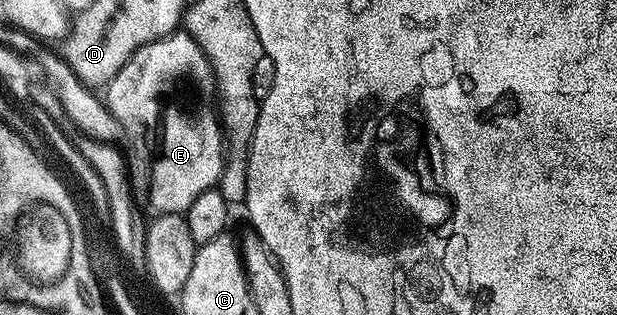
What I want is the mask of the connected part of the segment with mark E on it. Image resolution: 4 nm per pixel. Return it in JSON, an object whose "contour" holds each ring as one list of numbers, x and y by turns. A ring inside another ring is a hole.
{"contour":[[174,33,165,36,163,39,154,39,152,43,147,43,137,50,127,61,127,65,123,65,123,69,119,69,116,77,107,84,107,90,104,92,106,95,103,95,104,102,107,104,110,114,123,127,123,133,125,134,124,146,129,146,129,151,127,150,128,182,132,188,134,204,141,209,145,207,145,211,149,214,149,217,184,213,191,205,191,201,195,201,195,197,199,197,199,193,218,186,223,166,223,135,219,130,219,115,215,110,215,80,212,70,209,68,209,58,202,53,201,46,196,41,186,38,184,40,186,67,181,67,181,39,179,36,180,34]]}

